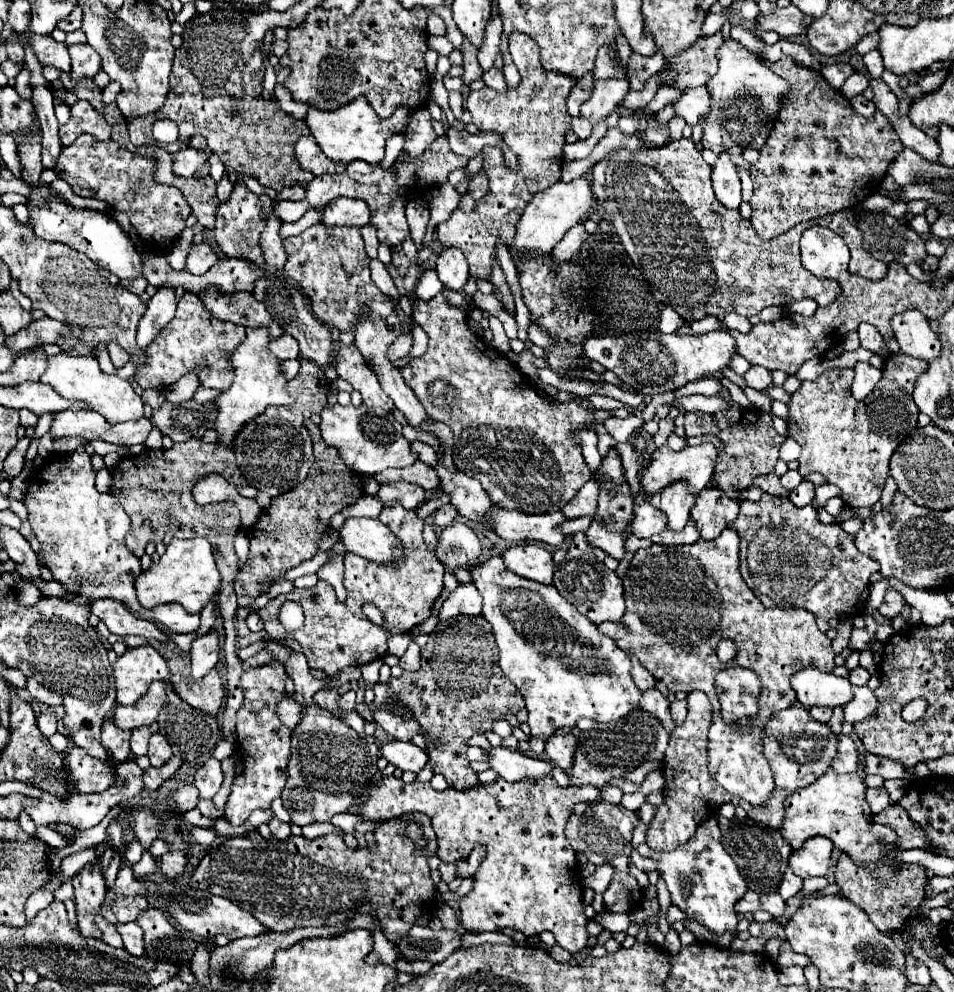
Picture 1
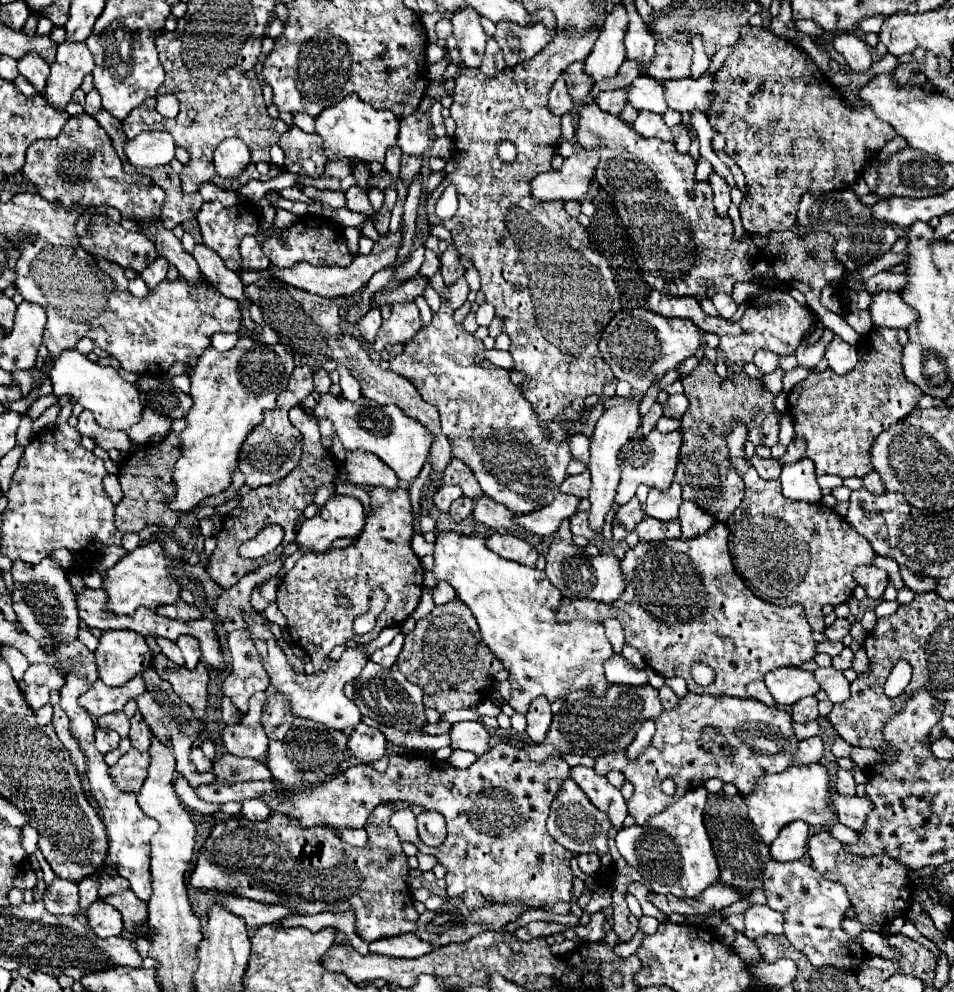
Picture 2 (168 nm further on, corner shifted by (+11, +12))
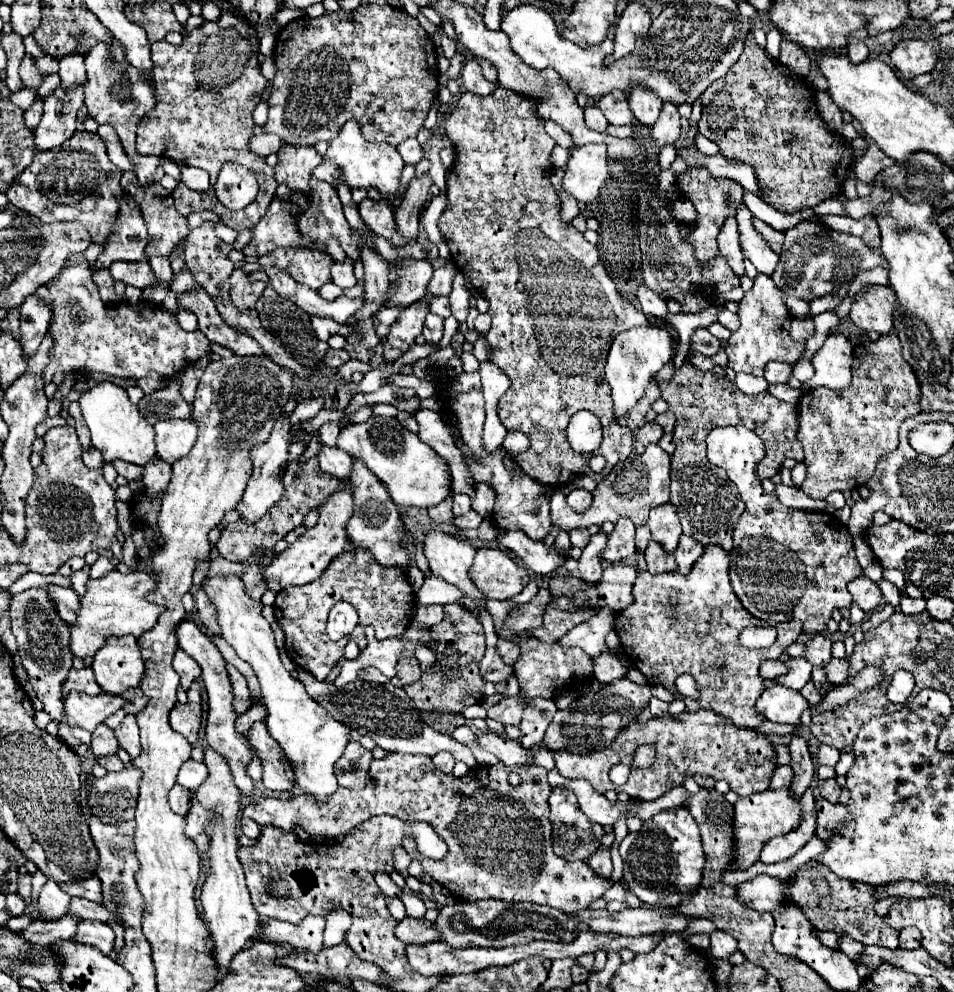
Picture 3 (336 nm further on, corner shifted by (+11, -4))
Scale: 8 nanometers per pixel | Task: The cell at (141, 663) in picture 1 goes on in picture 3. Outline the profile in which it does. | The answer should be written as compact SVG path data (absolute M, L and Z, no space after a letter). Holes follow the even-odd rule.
M112 636L96 652L92 664L96 682L104 692L122 694L140 684L144 662L134 636Z

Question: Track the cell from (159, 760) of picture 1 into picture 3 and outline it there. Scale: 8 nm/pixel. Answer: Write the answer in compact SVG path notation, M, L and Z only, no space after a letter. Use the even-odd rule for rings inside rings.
M126 714L122 724L114 728L116 740L120 748L124 748L130 756L140 756L140 740L138 740L138 724L132 714Z

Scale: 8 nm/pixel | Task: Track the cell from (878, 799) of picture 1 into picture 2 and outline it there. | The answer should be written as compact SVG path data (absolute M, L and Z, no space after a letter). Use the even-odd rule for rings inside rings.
M838 770L838 778L836 778L836 792L844 794L844 796L856 796L856 782L854 782L854 774L850 770Z

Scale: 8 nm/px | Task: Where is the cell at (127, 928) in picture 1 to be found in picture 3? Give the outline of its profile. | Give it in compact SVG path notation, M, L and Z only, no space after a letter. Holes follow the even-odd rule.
M80 920L74 940L92 944L102 954L110 954L114 948L114 930L108 924L100 924L98 920Z

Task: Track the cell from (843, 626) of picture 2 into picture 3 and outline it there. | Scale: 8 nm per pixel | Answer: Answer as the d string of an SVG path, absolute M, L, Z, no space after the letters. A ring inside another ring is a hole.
M814 634L812 640L806 644L804 658L806 658L810 664L814 664L814 666L824 668L824 666L830 662L830 658L832 658L830 648L832 648L832 640L830 640L828 636L824 636L824 634Z

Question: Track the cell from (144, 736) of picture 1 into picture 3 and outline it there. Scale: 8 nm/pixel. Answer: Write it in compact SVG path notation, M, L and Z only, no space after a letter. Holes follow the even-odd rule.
M98 724L98 728L92 732L92 742L90 742L90 750L94 756L108 756L108 754L116 754L118 750L118 742L114 738L114 732L104 726Z

